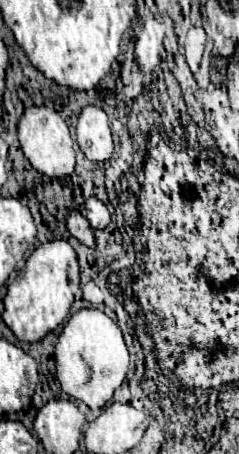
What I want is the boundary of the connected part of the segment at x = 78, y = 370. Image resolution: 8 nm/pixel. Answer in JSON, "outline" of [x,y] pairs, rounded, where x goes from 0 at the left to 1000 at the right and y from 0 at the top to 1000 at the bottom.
{"outline":[[[339,681],[322,685],[230,760],[238,795],[238,835],[280,870],[372,892],[381,905],[414,910],[473,874],[473,861],[523,839],[540,813],[540,773],[523,764],[498,716],[456,703],[414,681]]]}

